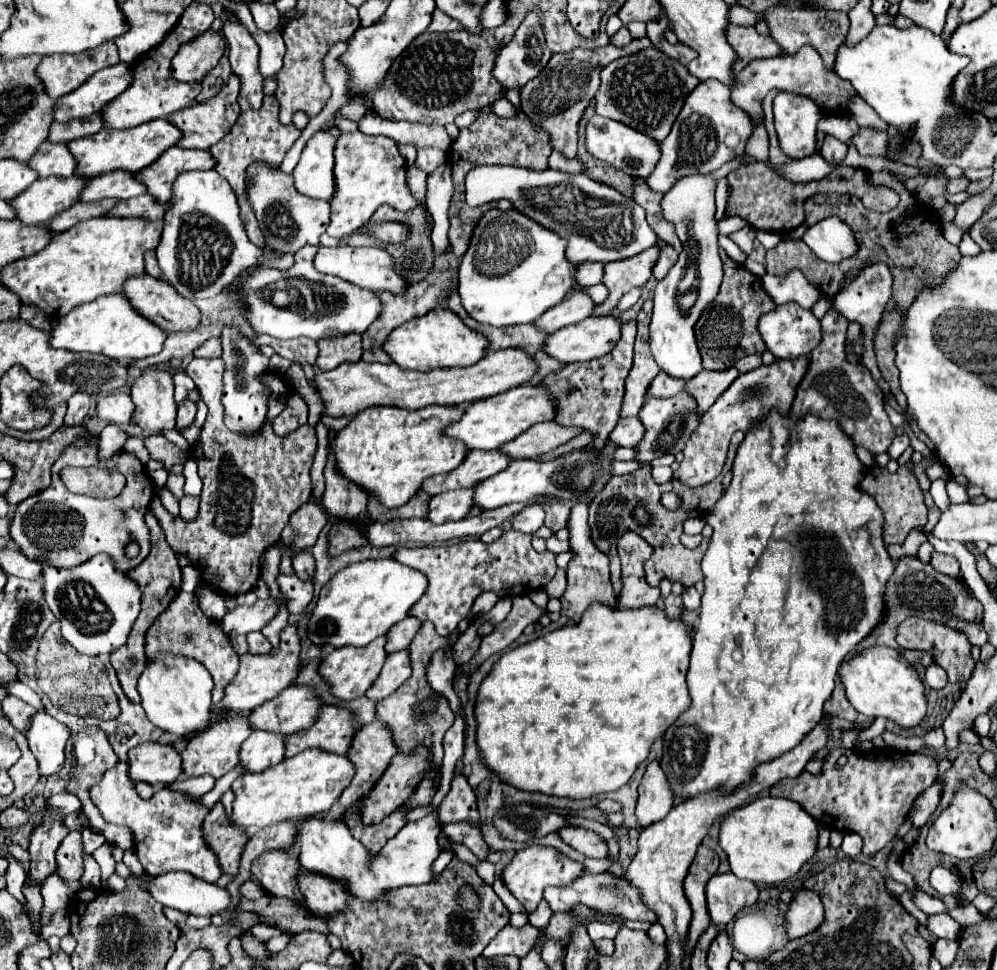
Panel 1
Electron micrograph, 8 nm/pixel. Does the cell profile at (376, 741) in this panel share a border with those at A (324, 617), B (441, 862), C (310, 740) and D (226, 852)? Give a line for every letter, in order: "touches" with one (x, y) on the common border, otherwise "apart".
A: apart
B: apart
C: touches (351, 740)
D: apart

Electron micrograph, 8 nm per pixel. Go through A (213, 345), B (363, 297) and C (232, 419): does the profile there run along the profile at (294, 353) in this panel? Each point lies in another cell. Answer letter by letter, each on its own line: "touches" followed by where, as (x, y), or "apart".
A: apart
B: touches (286, 338)
C: touches (252, 342)

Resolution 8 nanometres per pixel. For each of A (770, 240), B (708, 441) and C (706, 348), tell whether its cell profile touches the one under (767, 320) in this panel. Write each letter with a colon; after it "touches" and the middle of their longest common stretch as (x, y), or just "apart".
A: apart
B: touches (793, 358)
C: touches (757, 327)

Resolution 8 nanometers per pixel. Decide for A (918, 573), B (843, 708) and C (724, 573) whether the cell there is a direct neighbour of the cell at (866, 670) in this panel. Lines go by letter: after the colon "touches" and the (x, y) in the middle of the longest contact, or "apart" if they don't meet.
A: touches (877, 645)
B: touches (847, 697)
C: touches (842, 660)

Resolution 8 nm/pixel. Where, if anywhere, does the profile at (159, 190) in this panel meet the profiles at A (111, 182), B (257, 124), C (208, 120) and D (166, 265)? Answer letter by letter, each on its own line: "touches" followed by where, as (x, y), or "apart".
A: touches (140, 182)
B: touches (213, 158)
C: touches (192, 148)
D: touches (184, 172)

